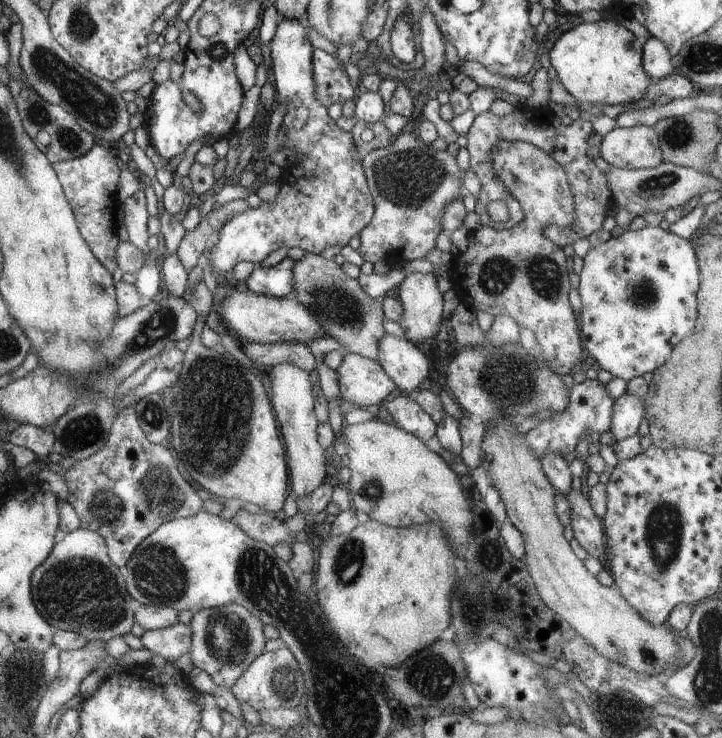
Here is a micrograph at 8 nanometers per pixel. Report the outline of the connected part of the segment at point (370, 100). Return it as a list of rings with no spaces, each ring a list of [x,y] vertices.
[[[364,92],[356,98],[354,115],[352,117],[338,118],[337,126],[344,131],[350,131],[354,125],[360,122],[374,123],[384,117],[384,102],[381,95],[376,92]]]

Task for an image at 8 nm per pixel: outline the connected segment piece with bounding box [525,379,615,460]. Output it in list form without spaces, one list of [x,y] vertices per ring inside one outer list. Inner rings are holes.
[[[584,380],[582,384],[572,386],[572,394],[569,396],[569,407],[554,413],[552,418],[540,422],[536,428],[532,428],[525,434],[525,444],[529,446],[529,452],[538,460],[547,453],[555,453],[564,457],[576,449],[580,442],[580,436],[590,430],[602,435],[609,431],[613,423],[613,407],[615,399],[610,396],[605,384],[596,380]]]

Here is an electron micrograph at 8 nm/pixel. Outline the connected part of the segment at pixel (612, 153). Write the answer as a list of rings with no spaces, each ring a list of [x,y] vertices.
[[[615,127],[600,142],[600,157],[620,169],[652,169],[662,164],[660,136],[653,127]]]

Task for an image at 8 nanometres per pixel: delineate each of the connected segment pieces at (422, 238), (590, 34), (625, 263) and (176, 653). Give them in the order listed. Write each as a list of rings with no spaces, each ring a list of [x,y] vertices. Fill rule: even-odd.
[[[400,133],[395,136],[394,140],[388,147],[377,149],[375,152],[368,154],[363,157],[363,164],[365,168],[365,174],[369,182],[369,190],[373,196],[373,202],[376,206],[376,212],[373,215],[373,221],[365,227],[363,232],[360,232],[360,242],[362,243],[360,248],[357,250],[364,261],[370,262],[370,264],[375,265],[379,261],[386,261],[387,264],[400,264],[401,261],[413,261],[416,259],[425,258],[426,255],[436,247],[436,239],[438,235],[443,232],[442,227],[442,216],[444,215],[444,210],[451,204],[454,200],[462,200],[465,196],[465,191],[463,189],[463,173],[460,172],[456,158],[450,154],[447,150],[440,151],[435,150],[432,145],[426,145],[424,141],[418,138],[415,133],[403,134]]]
[[[614,21],[583,23],[564,32],[550,50],[552,74],[580,102],[628,104],[648,94],[649,74],[644,68],[644,40]]]
[[[648,226],[638,231],[624,231],[618,238],[611,237],[608,242],[596,244],[584,256],[584,268],[580,275],[577,276],[580,280],[580,298],[582,299],[582,312],[581,312],[581,334],[585,337],[585,348],[588,355],[592,355],[595,362],[598,362],[602,369],[608,371],[613,377],[617,377],[626,381],[632,378],[642,377],[644,374],[653,373],[658,368],[665,364],[669,357],[674,352],[683,339],[690,337],[695,332],[697,327],[698,316],[698,298],[697,291],[701,284],[701,277],[699,272],[699,265],[697,260],[696,249],[689,240],[681,238],[671,232],[662,230],[659,226]]]
[[[177,623],[164,629],[144,632],[140,638],[144,649],[159,655],[162,660],[176,661],[192,649],[193,633],[188,624]]]

